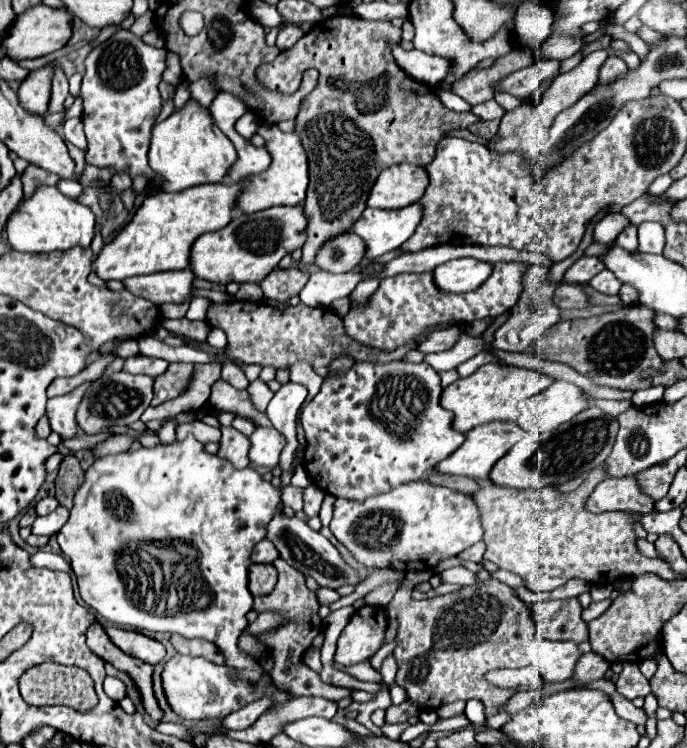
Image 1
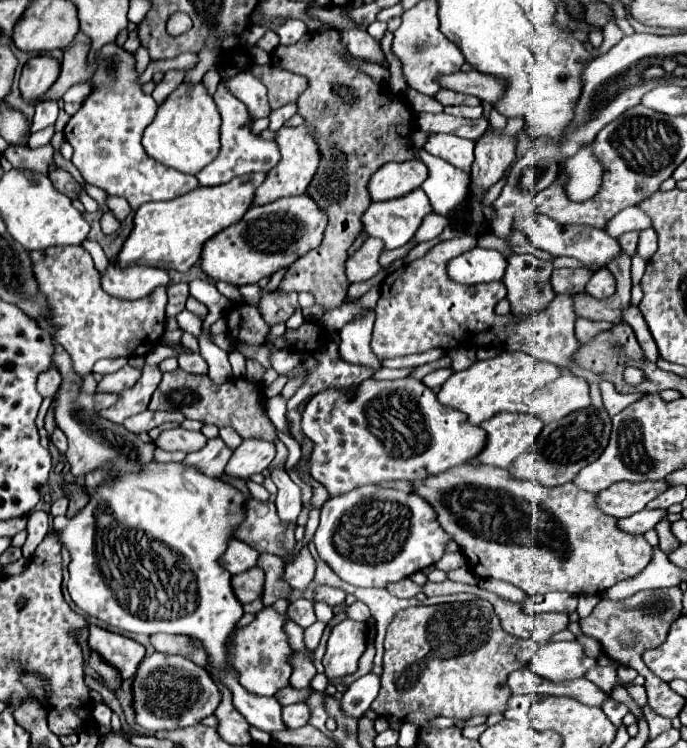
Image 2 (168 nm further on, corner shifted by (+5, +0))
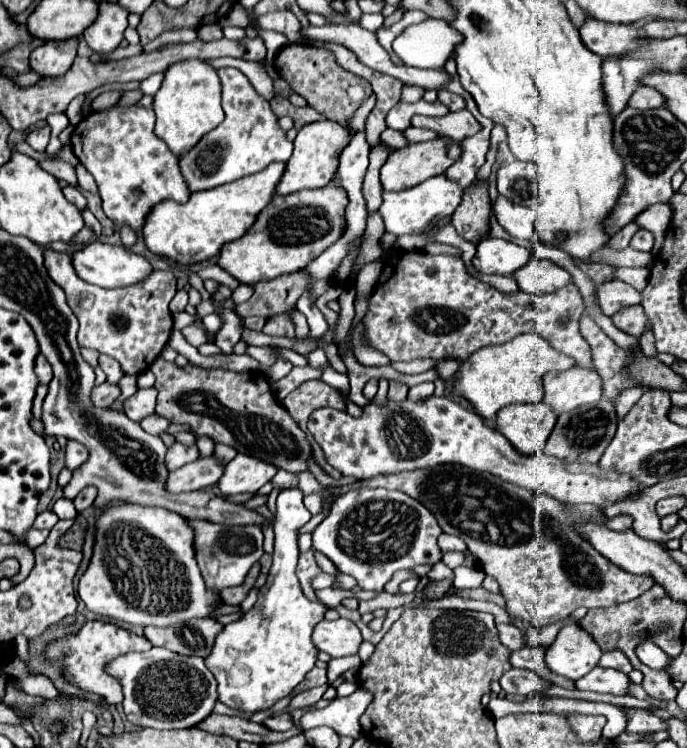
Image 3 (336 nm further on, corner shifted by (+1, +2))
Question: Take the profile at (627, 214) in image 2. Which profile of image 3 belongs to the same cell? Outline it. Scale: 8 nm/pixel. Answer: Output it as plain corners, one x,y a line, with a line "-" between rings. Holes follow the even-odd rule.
657,203
655,207
649,207
647,211
643,211
635,221
639,223
639,227
651,231
655,235
655,245
651,249
653,257
659,255
661,247
663,247
663,239
665,239
665,233
669,229
669,223
671,223
671,203

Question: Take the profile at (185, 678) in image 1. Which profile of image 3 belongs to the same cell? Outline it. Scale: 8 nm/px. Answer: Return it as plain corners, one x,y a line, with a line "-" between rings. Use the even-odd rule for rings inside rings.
153,647
147,653
127,653
127,655
119,655
115,659
111,659
105,665
105,673
115,677
121,687
123,687
123,709
127,719
133,725
139,727
151,727
151,729
189,729
195,723
199,723
201,719
205,719
211,711
213,705
217,701
217,683
215,677
211,675
211,671
207,671
205,663
201,657
181,657
179,653
161,649
161,647

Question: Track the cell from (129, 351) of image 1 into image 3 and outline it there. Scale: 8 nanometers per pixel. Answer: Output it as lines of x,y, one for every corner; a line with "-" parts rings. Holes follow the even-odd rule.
99,355
99,365
103,365
103,373
107,375
107,381
109,381
109,383
117,383
117,381
123,377
121,367
119,367
119,363
117,363
113,357
109,357
109,355

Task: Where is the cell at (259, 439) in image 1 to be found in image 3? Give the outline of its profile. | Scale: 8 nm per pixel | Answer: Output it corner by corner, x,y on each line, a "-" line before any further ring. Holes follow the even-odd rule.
239,453
233,461
227,463
217,485
223,497
239,493
255,493
265,483
269,483
275,473
277,469
271,467
269,463
261,463
259,459
251,459
249,455

